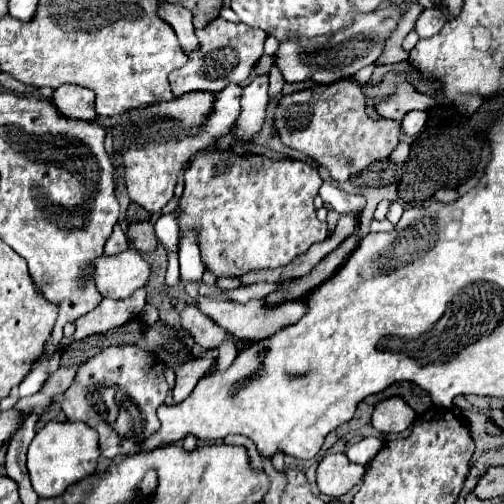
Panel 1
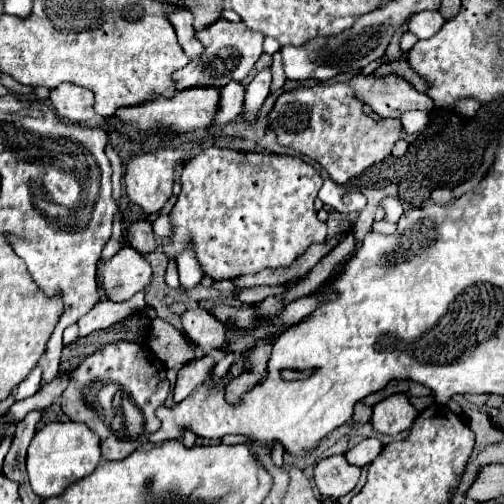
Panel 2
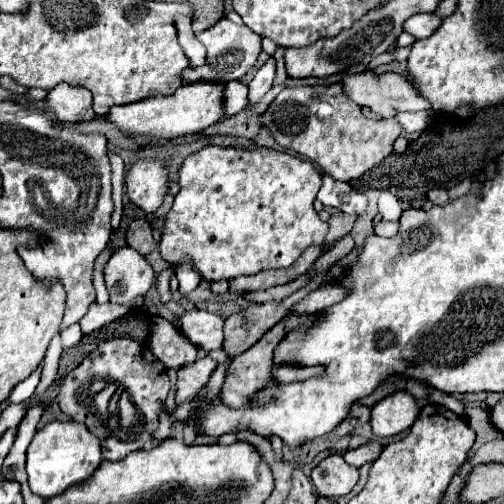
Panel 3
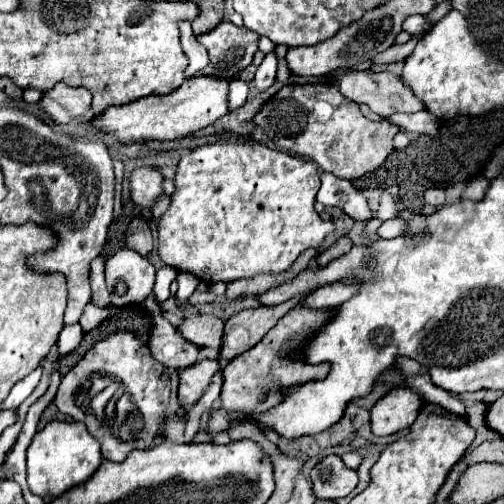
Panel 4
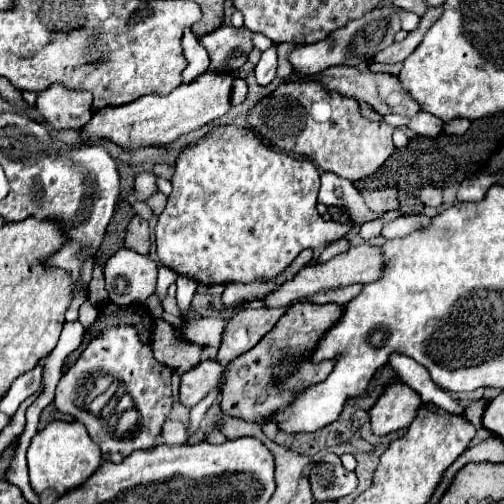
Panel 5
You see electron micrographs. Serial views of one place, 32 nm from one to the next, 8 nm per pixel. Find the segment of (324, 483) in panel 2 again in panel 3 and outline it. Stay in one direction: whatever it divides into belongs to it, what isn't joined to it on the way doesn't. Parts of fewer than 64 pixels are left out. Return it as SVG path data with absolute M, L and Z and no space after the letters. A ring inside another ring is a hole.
M332 454L312 470L312 482L320 496L338 498L356 486L358 474L358 468L348 466L340 454Z

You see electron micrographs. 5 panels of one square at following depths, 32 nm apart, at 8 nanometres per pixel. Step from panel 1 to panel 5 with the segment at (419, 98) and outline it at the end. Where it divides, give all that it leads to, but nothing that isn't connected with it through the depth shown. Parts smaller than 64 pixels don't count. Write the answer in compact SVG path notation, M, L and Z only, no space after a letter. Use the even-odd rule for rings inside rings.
M328 68L328 72L322 72L320 76L310 76L310 78L318 78L318 82L322 82L326 88L336 88L342 96L370 104L372 110L376 110L382 116L386 114L414 116L420 110L420 104L412 96L408 96L408 90L402 88L398 76L392 76L392 74L374 74L370 70L362 72L358 68Z

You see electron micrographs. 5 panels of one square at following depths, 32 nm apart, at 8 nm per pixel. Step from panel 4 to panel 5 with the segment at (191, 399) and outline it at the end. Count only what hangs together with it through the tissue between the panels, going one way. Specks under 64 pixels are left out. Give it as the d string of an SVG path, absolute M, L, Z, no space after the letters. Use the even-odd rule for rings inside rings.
M204 360L184 372L180 382L180 402L190 408L198 404L224 378L224 366L216 360Z

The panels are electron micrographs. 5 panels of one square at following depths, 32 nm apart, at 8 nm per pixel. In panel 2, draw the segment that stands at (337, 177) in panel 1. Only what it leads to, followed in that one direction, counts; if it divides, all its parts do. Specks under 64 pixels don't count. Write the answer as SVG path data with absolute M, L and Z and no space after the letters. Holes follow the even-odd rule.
M318 84L314 88L296 88L278 96L270 114L270 128L276 132L282 146L312 158L318 166L328 170L334 182L344 184L352 176L362 174L368 166L390 156L402 132L400 120L376 122L362 112L362 106L364 104L356 98L350 84ZM326 108L328 116L322 114Z

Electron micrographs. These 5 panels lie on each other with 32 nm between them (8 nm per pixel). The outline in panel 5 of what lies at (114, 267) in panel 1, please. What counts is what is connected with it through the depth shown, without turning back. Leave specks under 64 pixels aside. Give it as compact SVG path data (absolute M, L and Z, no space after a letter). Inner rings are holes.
M120 248L106 262L104 272L106 290L112 294L110 302L118 306L146 302L156 290L156 262L130 248Z

